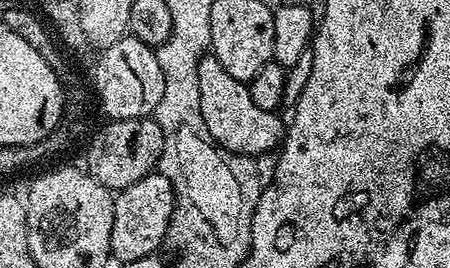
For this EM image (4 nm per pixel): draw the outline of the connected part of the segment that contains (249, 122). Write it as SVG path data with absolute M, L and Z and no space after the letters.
M204 55L197 63L197 91L201 91L201 119L209 127L215 142L239 157L259 159L262 153L278 150L285 132L285 121L278 112L261 111L249 96L247 85L233 79L213 55Z

